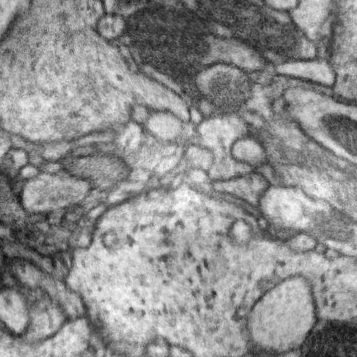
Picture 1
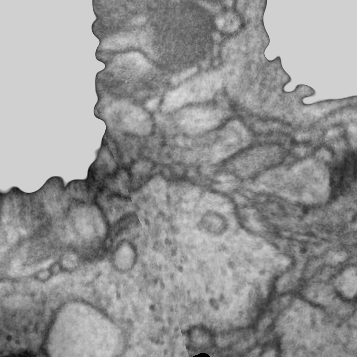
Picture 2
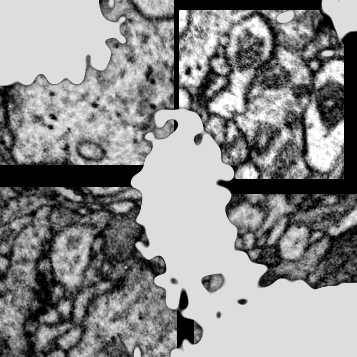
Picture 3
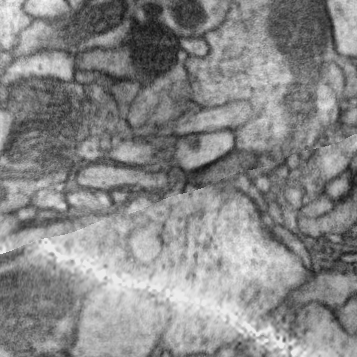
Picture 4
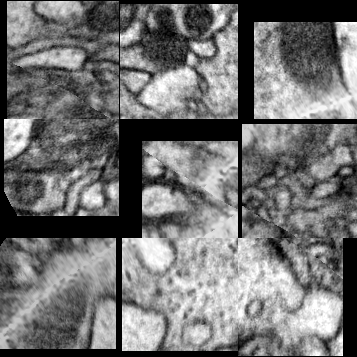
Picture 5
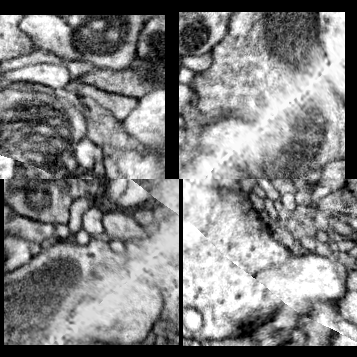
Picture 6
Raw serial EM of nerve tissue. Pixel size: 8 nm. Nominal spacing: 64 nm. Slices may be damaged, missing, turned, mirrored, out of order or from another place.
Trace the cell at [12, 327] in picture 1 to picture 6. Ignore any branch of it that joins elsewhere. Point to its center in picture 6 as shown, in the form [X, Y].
[288, 289]

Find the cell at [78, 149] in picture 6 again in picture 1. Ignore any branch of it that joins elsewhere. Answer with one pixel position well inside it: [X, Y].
[248, 151]

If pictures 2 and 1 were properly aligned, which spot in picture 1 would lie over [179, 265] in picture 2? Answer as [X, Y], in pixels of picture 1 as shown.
[166, 279]

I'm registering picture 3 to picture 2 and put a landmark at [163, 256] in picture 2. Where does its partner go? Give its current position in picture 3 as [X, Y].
[122, 89]

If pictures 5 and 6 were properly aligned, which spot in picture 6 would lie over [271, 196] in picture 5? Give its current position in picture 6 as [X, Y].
[276, 188]

